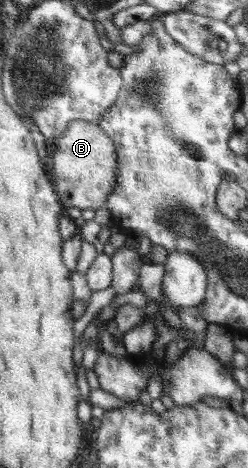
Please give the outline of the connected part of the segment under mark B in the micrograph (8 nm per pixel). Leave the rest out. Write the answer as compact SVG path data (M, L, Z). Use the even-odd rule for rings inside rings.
M76 120L71 122L61 138L55 141L55 147L51 147L53 159L49 159L55 175L55 193L65 209L79 208L101 209L106 205L109 194L115 188L117 182L117 159L113 141L105 135L103 129L97 123Z

